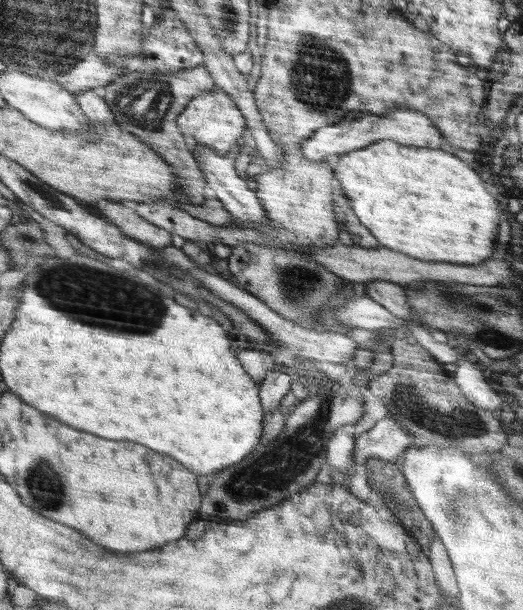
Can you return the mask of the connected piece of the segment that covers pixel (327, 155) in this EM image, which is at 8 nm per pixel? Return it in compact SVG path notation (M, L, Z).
M403 108L395 110L387 116L363 115L352 122L322 127L321 130L314 131L314 134L302 143L300 150L303 152L305 160L309 162L332 161L336 157L363 149L375 141L381 141L381 139L395 140L400 144L429 149L439 149L445 140L443 133L431 118L428 118L424 113Z

